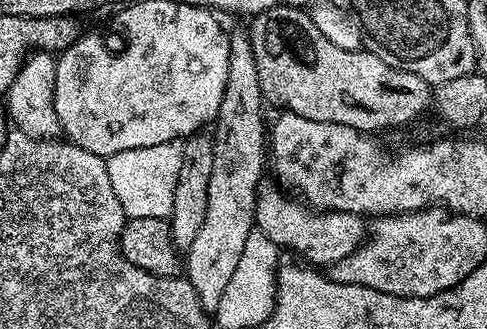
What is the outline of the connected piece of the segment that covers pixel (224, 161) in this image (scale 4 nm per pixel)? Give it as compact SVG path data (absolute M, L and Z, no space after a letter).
M245 32L230 33L227 88L219 104L215 125L211 130L213 163L211 164L211 184L207 184L207 216L203 220L203 228L199 228L199 236L195 236L195 244L191 244L183 262L184 277L189 279L195 292L201 297L201 303L206 312L215 312L219 308L219 300L223 300L223 291L227 289L227 284L235 273L239 259L243 257L243 247L247 245L247 236L255 228L257 191L263 182L261 173L265 168L267 170L267 118L265 122L264 116L261 115L261 106L263 107L263 99L259 88L259 72L255 68L255 52L251 52L249 35Z

